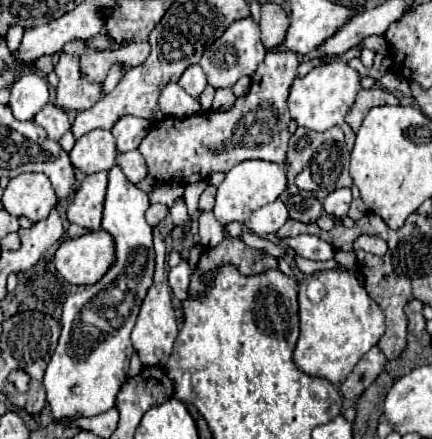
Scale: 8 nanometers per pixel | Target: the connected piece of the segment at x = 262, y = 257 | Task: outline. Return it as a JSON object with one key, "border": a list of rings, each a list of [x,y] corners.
{"border":[[[226,236],[220,246],[204,250],[200,264],[192,274],[192,282],[190,282],[190,294],[192,296],[198,296],[204,290],[200,276],[204,272],[220,266],[222,262],[238,266],[242,274],[258,274],[258,272],[264,272],[268,268],[278,268],[278,260],[272,254],[260,252],[258,248],[250,248],[240,238]]]}

